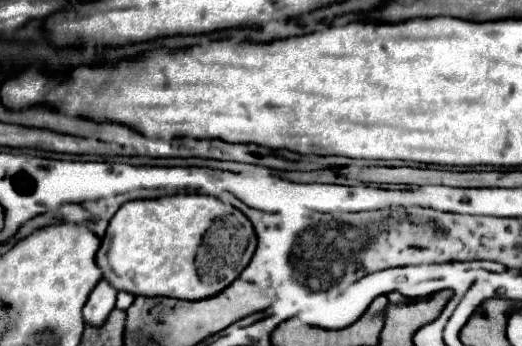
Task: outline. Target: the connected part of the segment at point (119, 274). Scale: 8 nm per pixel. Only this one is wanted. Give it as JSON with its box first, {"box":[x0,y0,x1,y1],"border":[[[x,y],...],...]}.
{"box":[95,194,231,300],"border":[[[201,194],[163,196],[157,200],[133,200],[123,204],[111,218],[109,228],[101,240],[95,262],[115,290],[129,292],[133,296],[169,296],[181,300],[203,300],[221,292],[217,282],[205,284],[197,276],[195,252],[199,240],[211,226],[211,220],[219,218],[231,206],[219,198]]]}

